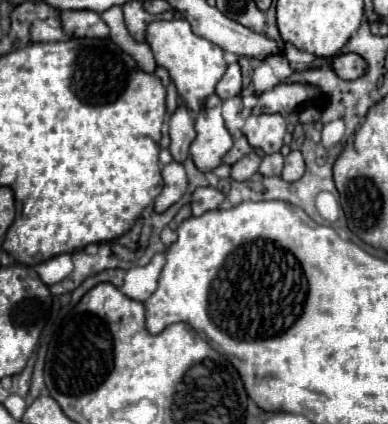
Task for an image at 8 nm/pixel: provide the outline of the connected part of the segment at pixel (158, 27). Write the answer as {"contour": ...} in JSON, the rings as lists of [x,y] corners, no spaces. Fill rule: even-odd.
{"contour":[[[184,18],[158,20],[148,24],[146,42],[152,48],[156,66],[162,66],[170,72],[170,78],[178,88],[178,96],[184,100],[192,114],[198,114],[204,98],[214,94],[216,82],[224,76],[226,62],[222,58],[222,48],[208,42],[206,38],[196,36]]]}

